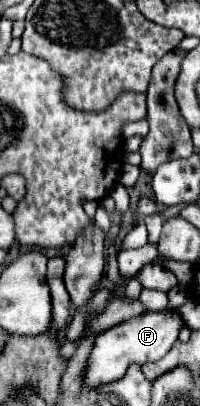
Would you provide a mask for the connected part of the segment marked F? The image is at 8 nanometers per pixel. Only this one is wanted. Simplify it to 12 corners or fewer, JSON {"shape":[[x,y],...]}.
{"shape":[[148,310],[104,330],[86,390],[160,360],[178,340],[176,310]]}

